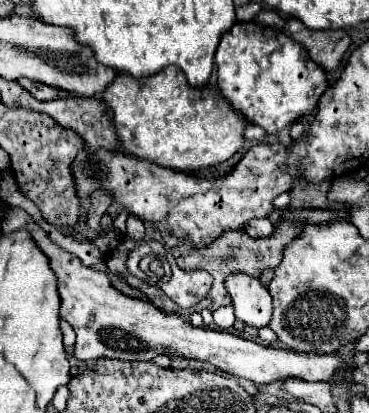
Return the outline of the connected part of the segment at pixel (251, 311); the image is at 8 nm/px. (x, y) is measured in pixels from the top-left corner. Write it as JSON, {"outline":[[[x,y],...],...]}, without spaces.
{"outline":[[[234,273],[226,277],[226,291],[232,297],[236,319],[244,321],[252,327],[264,327],[272,317],[272,297],[266,287],[258,281],[258,277],[246,273]]]}

